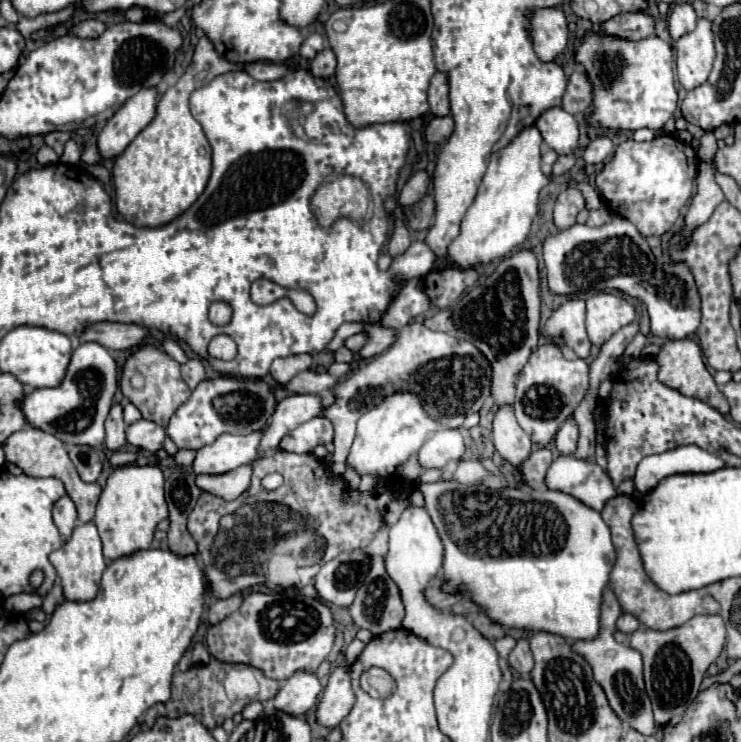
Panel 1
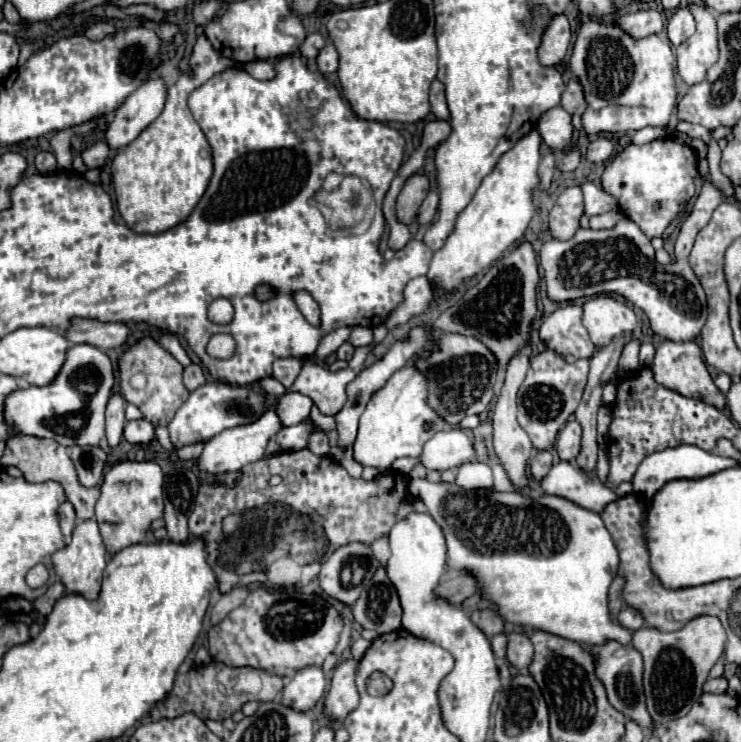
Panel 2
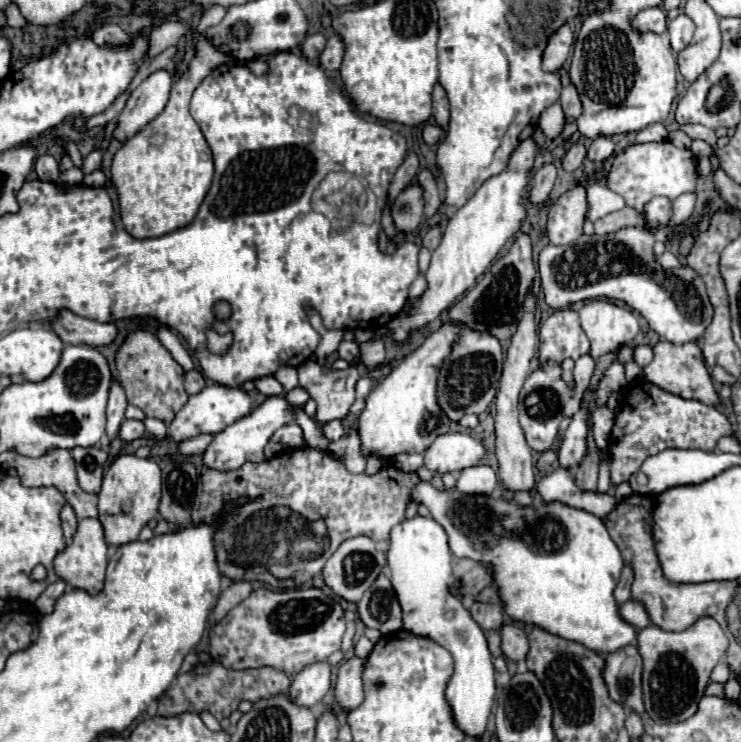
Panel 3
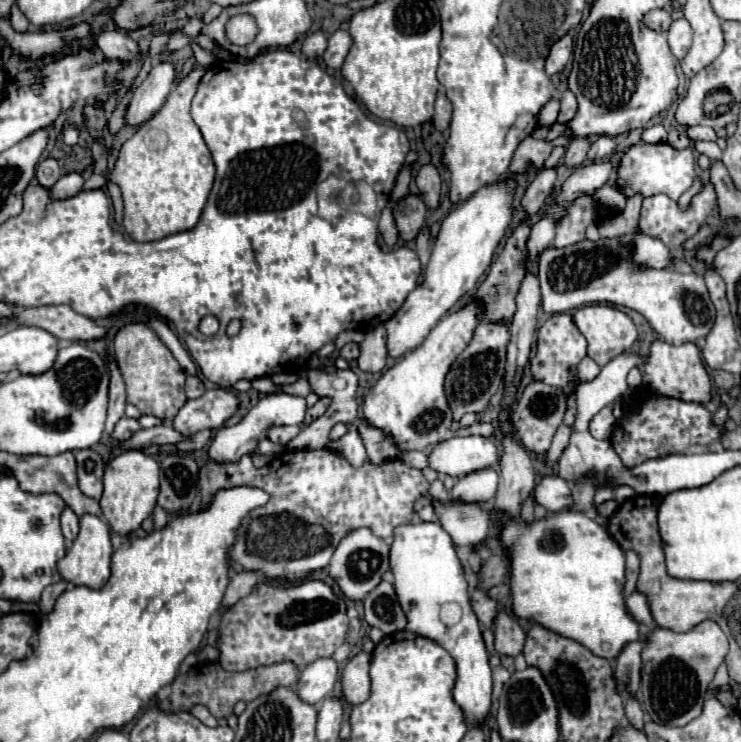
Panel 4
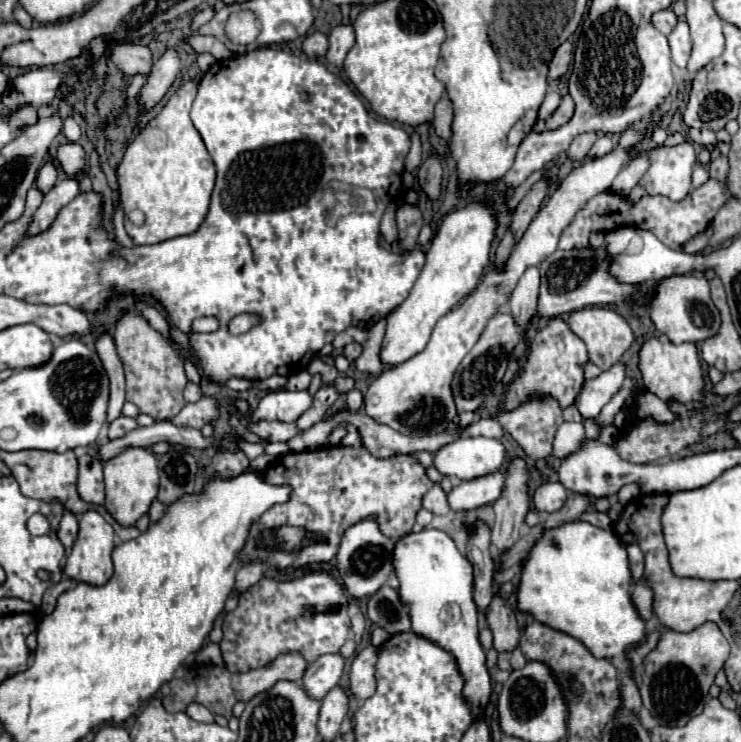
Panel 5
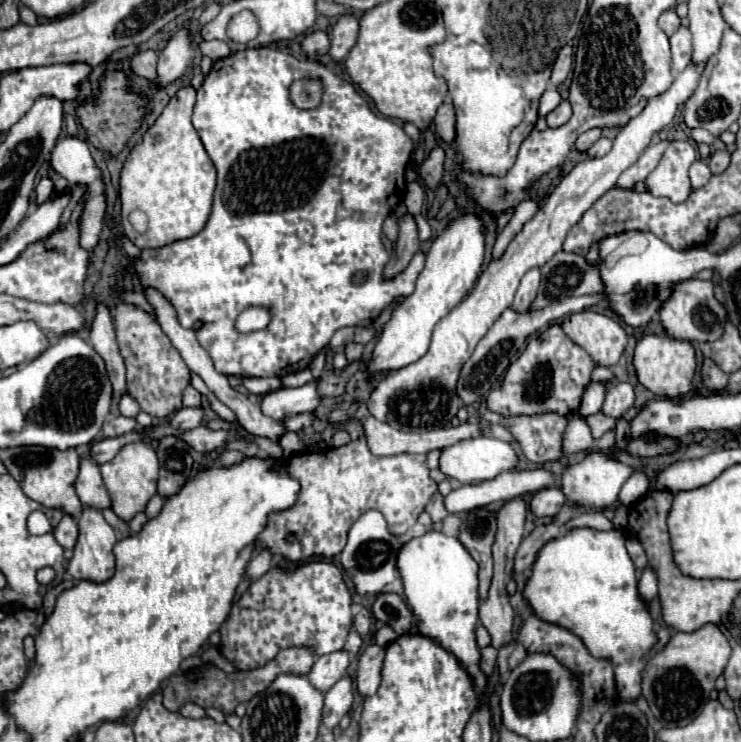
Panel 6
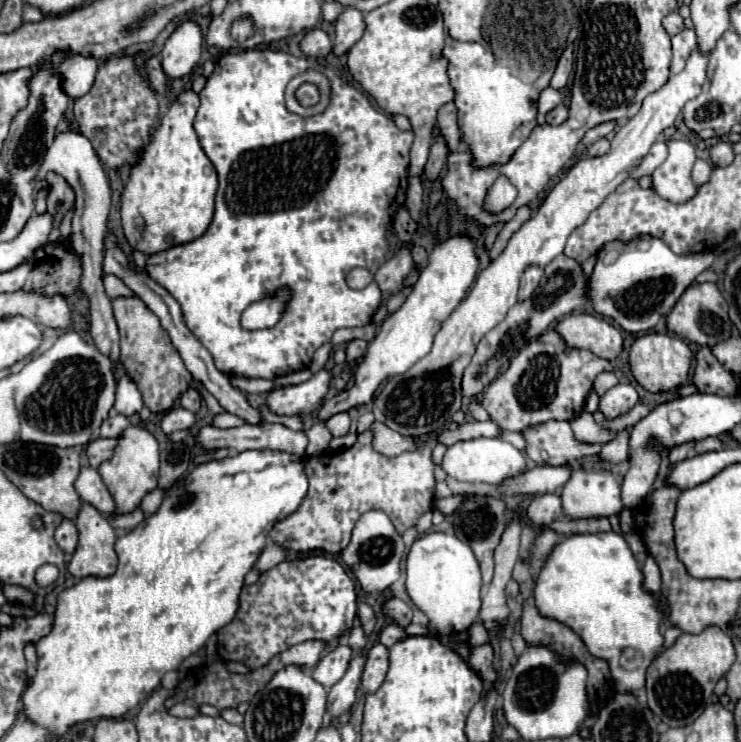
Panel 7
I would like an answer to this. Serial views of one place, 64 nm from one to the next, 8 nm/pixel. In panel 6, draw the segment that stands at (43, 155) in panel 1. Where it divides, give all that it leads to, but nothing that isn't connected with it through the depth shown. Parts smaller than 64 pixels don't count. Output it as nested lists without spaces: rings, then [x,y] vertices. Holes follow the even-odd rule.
[[[42,178],[42,180],[38,182],[38,186],[36,186],[36,204],[38,204],[38,206],[44,204],[44,202],[48,200],[48,196],[52,196],[52,192],[54,192],[52,180],[50,180],[50,178]]]

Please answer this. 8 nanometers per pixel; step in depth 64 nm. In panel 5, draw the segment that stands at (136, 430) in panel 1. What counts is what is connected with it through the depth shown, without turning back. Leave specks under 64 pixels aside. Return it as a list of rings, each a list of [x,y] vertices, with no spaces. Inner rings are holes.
[[[120,416],[120,418],[116,418],[112,424],[108,424],[108,438],[110,438],[110,440],[120,438],[120,436],[124,436],[126,432],[130,432],[130,430],[134,430],[134,428],[138,428],[138,424],[136,424],[134,418]]]

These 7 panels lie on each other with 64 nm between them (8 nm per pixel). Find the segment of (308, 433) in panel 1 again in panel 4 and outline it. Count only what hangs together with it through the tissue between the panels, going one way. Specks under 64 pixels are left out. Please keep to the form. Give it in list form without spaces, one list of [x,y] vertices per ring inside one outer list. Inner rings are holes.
[[[272,426],[272,428],[268,428],[266,434],[268,434],[268,440],[286,446],[298,432],[300,432],[300,428],[296,428],[296,426]]]

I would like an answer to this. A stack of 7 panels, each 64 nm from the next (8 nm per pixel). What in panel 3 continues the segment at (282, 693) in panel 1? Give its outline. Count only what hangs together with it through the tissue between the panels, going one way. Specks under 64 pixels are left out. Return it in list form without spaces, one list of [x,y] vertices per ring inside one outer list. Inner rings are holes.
[[[316,662],[298,672],[292,680],[288,696],[300,706],[314,706],[320,702],[326,692],[332,688],[332,666],[324,662]]]

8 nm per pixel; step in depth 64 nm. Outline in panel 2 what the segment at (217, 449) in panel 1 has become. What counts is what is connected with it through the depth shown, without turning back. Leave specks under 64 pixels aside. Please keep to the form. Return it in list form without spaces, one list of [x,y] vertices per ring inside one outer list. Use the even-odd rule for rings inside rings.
[[[270,404],[262,416],[258,416],[252,424],[242,424],[236,428],[228,428],[222,434],[214,436],[204,444],[204,450],[198,458],[200,470],[208,474],[226,474],[226,472],[238,472],[242,466],[262,460],[268,440],[280,430],[280,416],[276,412],[276,404]]]

